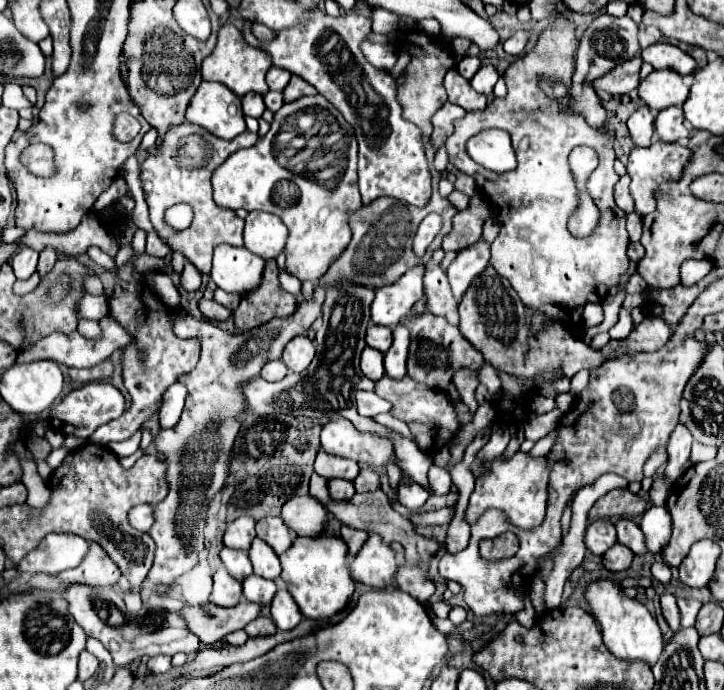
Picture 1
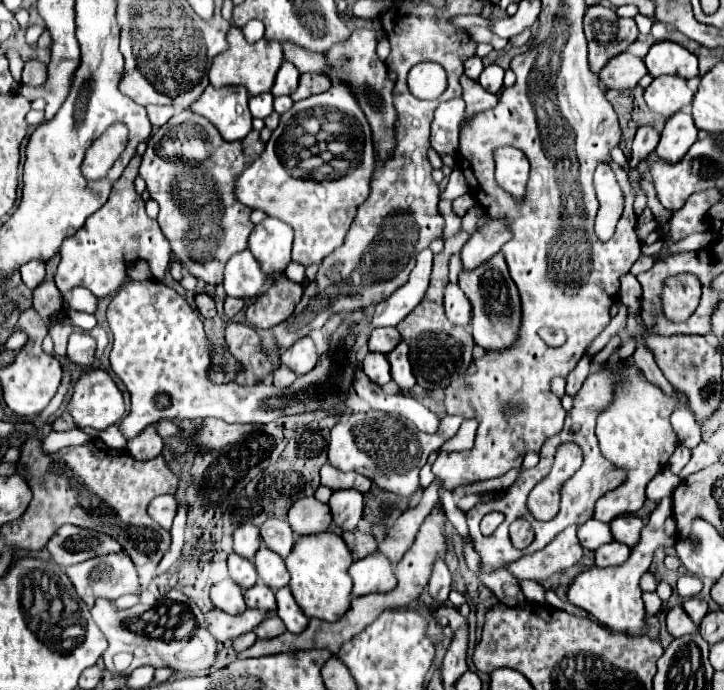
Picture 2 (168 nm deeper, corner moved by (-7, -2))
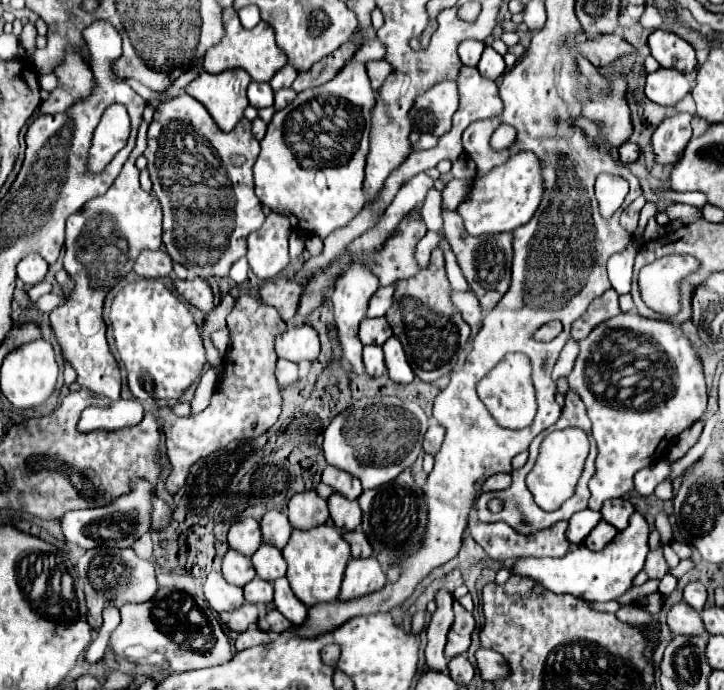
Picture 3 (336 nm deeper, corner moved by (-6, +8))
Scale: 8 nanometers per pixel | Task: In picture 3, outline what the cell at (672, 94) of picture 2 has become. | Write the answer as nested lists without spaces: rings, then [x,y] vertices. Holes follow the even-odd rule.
[[[659,68],[647,74],[645,94],[651,102],[661,106],[675,106],[679,100],[689,94],[691,84],[679,70],[673,68]]]

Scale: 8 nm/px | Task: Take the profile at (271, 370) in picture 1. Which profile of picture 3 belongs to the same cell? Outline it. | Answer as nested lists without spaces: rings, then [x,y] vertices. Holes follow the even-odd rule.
[[[279,358],[279,360],[277,360],[275,376],[277,376],[277,382],[279,382],[281,386],[289,386],[289,384],[297,378],[297,364]]]

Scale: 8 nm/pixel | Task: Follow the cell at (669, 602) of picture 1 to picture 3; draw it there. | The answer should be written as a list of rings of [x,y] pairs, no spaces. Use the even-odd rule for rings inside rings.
[[[679,602],[669,610],[667,624],[673,634],[703,634],[705,632],[701,624],[701,616],[687,602]]]

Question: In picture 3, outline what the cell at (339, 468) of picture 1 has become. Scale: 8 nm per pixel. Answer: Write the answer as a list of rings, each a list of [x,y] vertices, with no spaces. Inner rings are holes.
[[[327,466],[323,470],[323,482],[329,484],[335,492],[341,492],[343,496],[347,498],[359,498],[361,492],[363,492],[363,486],[361,486],[361,480],[355,478],[353,474],[345,472],[345,470],[339,470],[335,466]]]

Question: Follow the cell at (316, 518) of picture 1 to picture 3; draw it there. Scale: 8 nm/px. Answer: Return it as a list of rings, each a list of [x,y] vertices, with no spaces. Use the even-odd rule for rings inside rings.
[[[315,490],[295,494],[289,500],[289,520],[293,528],[311,530],[315,526],[325,524],[327,518],[329,518],[327,500],[323,500]]]

